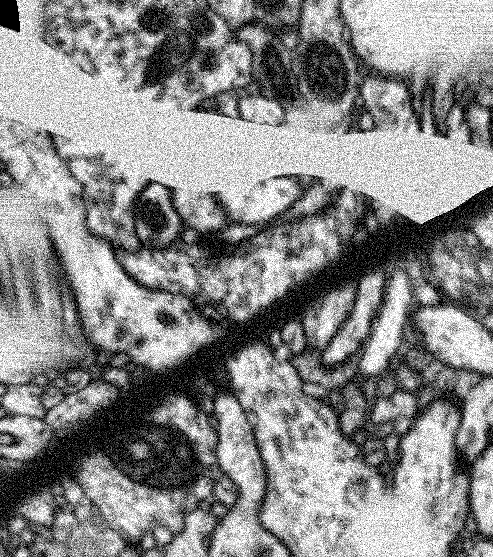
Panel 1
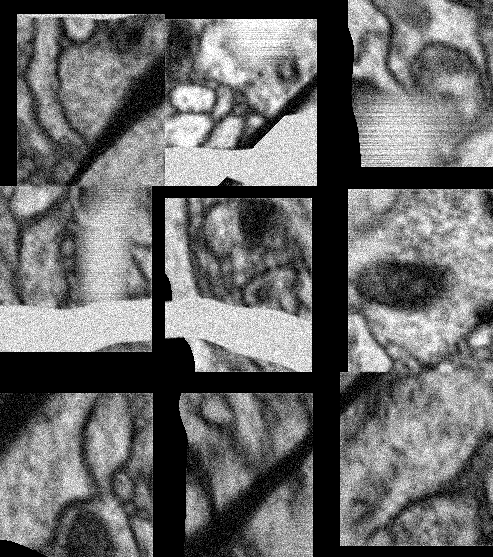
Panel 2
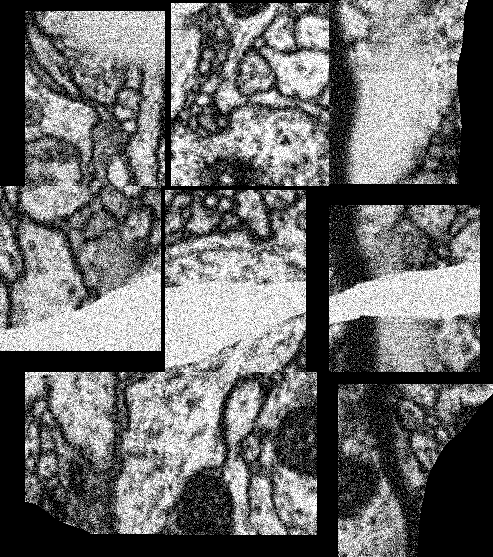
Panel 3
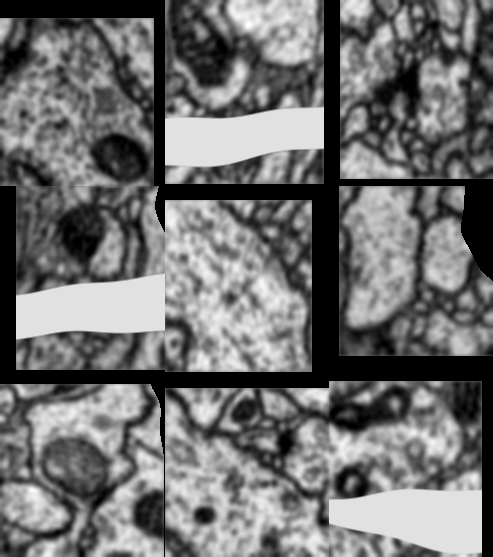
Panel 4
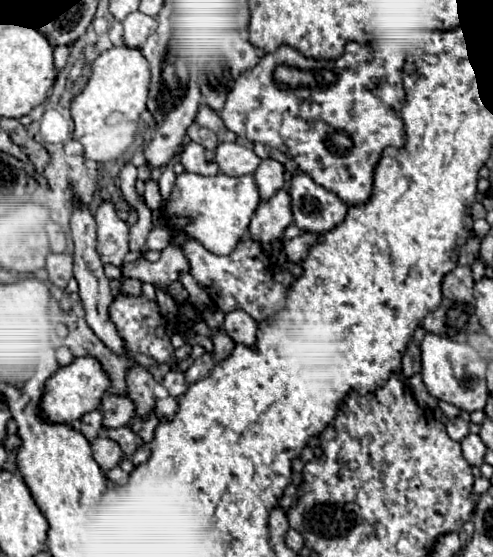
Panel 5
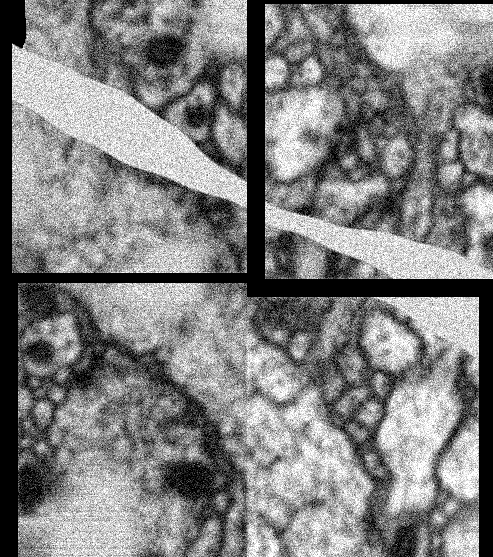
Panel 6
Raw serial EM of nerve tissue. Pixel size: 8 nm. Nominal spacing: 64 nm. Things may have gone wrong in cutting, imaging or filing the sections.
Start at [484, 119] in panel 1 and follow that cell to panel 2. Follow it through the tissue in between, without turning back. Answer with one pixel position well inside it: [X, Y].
[272, 296]

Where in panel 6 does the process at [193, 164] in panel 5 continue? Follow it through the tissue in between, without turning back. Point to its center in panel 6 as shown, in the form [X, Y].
[310, 71]

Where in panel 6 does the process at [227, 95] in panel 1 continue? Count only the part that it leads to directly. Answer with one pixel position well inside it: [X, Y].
[231, 81]

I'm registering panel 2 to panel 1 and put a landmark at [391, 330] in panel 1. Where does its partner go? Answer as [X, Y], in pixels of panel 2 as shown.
[30, 138]

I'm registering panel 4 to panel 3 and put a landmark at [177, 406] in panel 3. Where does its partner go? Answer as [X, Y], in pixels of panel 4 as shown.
[233, 332]

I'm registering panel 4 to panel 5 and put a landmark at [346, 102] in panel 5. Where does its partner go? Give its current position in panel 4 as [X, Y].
[335, 445]

